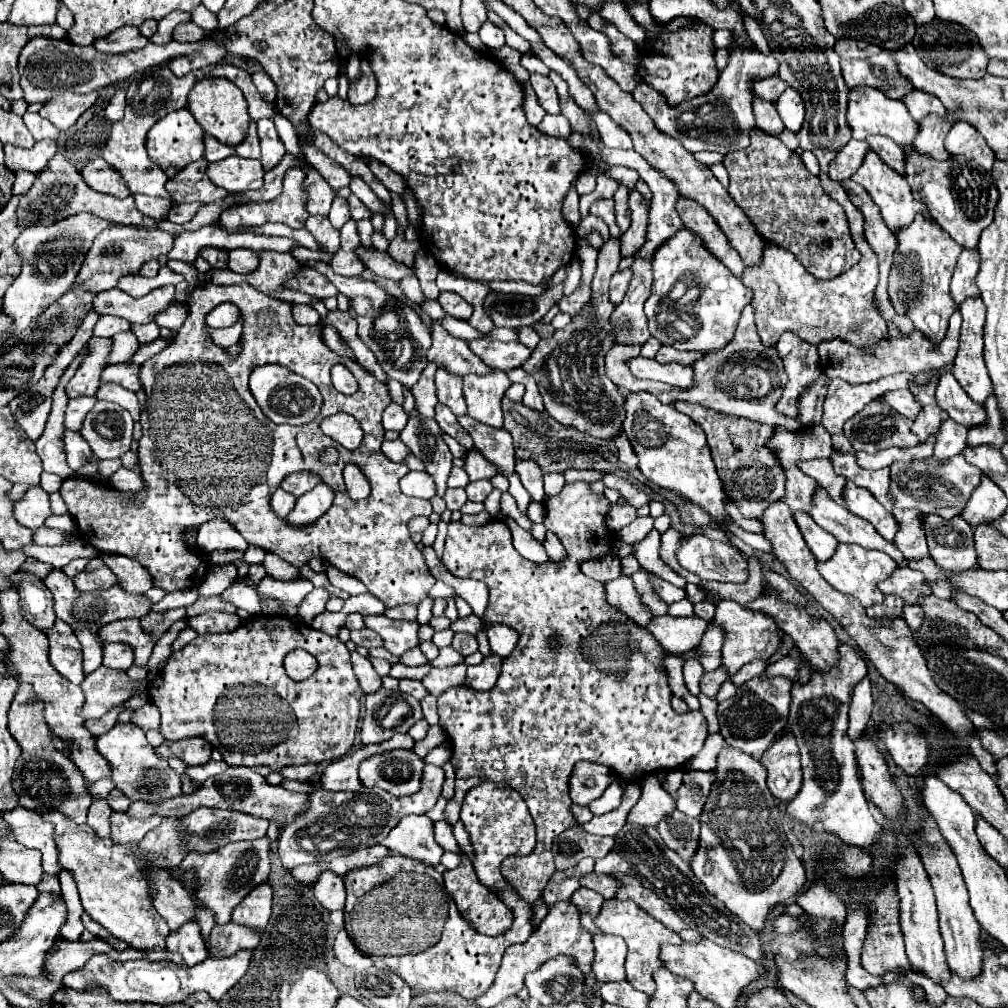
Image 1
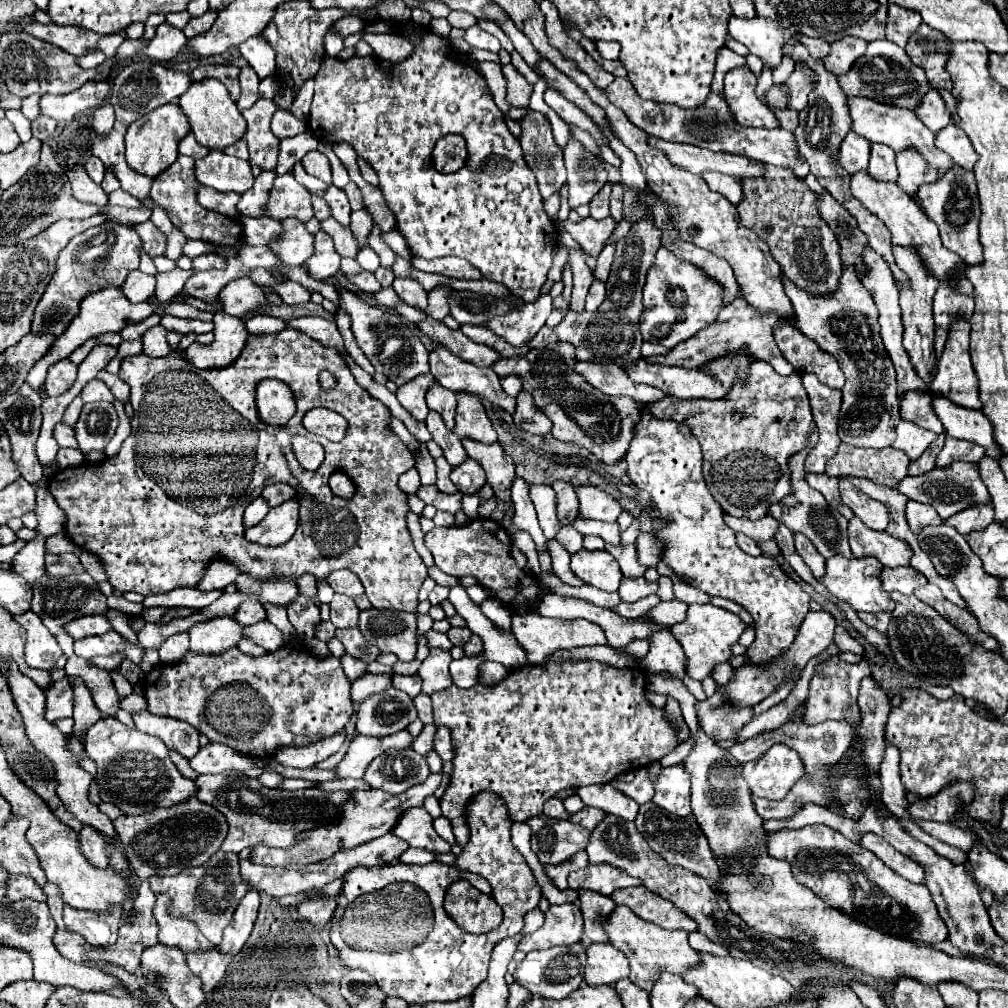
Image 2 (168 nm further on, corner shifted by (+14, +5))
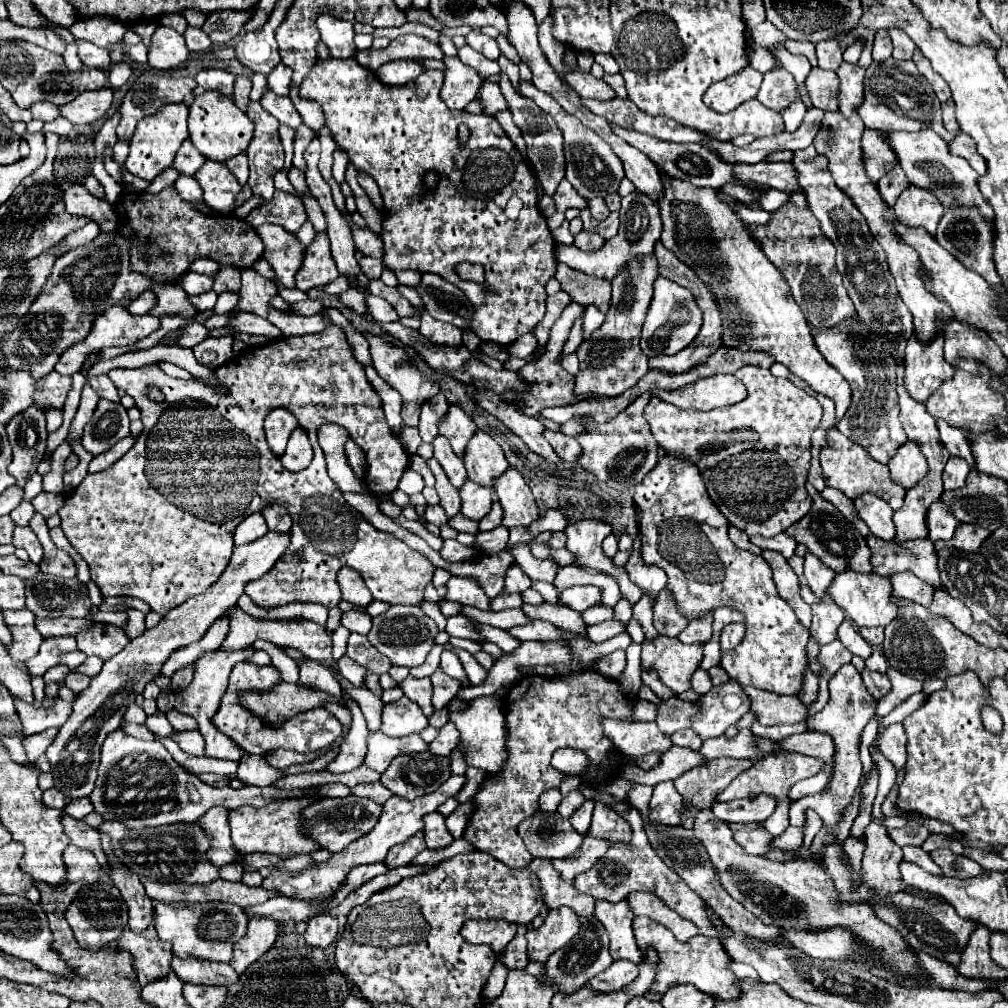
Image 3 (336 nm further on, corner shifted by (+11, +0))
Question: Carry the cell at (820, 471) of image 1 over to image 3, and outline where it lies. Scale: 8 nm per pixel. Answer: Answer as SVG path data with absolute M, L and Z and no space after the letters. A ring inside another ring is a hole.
M825 488L825 490L821 492L821 496L823 496L825 500L829 500L847 520L851 520L853 526L855 526L865 538L869 536L869 528L867 528L867 524L859 518L859 514L857 514L857 510L855 510L851 498L847 498L843 492L839 492L839 490L835 490L835 488Z

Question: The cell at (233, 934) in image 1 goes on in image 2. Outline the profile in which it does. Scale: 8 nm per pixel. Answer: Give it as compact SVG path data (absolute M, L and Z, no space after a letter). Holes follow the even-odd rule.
M214 947L210 951L200 949L200 953L186 953L186 961L190 971L202 979L204 993L208 993L226 975L232 957L228 957L228 953L224 953L220 947Z

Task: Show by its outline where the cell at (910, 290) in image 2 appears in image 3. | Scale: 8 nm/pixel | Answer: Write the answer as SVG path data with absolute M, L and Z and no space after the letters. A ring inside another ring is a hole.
M915 336L905 352L905 390L917 402L927 398L955 374L955 368L943 358L943 336L937 336L929 346L921 346Z

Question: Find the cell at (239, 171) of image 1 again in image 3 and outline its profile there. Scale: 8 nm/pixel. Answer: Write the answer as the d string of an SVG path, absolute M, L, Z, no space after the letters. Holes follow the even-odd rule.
M207 160L197 172L195 180L203 190L203 202L219 214L231 214L229 210L235 204L235 194L241 190L241 184L227 170L225 164Z

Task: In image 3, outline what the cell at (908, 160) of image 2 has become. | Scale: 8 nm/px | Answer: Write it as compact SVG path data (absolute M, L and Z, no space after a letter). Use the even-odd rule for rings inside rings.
M909 186L897 204L893 206L899 224L907 228L925 228L931 236L935 236L939 218L943 216L943 208L939 200L929 192L915 186Z

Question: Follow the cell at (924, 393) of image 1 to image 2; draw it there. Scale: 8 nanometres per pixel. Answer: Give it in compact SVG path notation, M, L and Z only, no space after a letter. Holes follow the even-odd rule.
M900 421L900 425L896 427L896 441L892 443L892 447L904 451L912 461L918 459L928 445L936 439L936 435L928 429L920 429L916 423L912 421Z

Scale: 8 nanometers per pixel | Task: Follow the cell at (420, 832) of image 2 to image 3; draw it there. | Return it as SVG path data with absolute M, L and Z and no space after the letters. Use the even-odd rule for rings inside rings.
M431 812L431 814L425 814L425 842L427 842L427 848L443 848L443 846L449 846L453 842L451 838L451 832L447 830L445 826L445 816L439 814L439 812Z

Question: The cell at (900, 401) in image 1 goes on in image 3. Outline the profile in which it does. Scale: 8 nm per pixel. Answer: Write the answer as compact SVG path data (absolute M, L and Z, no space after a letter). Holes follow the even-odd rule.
M943 420L937 422L937 428L939 428L939 432L941 432L941 442L943 442L943 446L951 452L951 456L963 458L971 468L975 468L975 458L973 458L971 444L969 444L965 432L959 430L959 428L955 428L955 426L949 426L949 424L943 422Z

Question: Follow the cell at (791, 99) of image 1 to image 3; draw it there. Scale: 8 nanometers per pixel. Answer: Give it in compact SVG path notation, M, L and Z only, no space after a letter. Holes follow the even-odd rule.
M813 68L807 76L807 90L815 108L837 110L839 108L839 76L829 70Z

